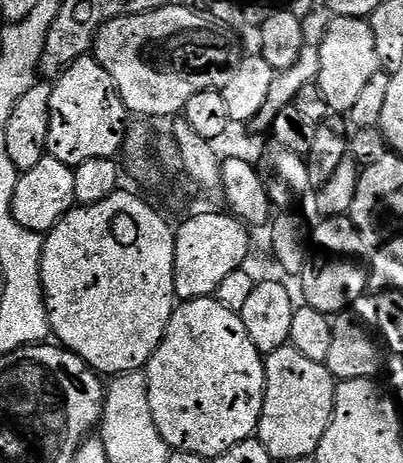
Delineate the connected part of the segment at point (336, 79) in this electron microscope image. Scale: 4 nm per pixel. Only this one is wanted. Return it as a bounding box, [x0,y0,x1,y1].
[318,17,378,115]

